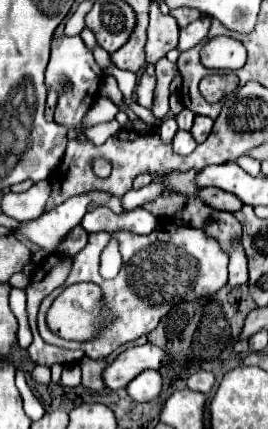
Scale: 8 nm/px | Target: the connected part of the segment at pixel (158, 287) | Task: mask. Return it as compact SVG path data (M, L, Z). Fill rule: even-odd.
M160 219L160 225L150 235L136 235L132 231L90 233L86 247L74 257L70 275L64 281L64 285L52 291L40 305L40 313L38 313L40 337L50 345L58 345L66 349L82 349L92 359L108 357L120 345L130 343L140 335L148 335L152 329L156 329L160 319L176 303L196 301L220 291L228 281L226 267L228 267L228 255L220 249L216 239L206 237L206 233L200 229L178 227L172 223L172 219ZM112 239L118 241L118 249L122 255L122 269L116 275L116 279L108 281L100 275L100 255ZM86 281L100 285L104 315L112 317L112 325L108 325L108 329L104 331L98 331L88 341L66 341L58 337L54 331L50 331L46 323L46 313L62 289Z

